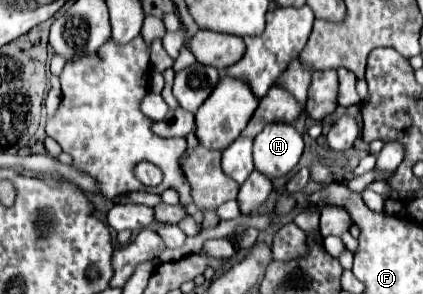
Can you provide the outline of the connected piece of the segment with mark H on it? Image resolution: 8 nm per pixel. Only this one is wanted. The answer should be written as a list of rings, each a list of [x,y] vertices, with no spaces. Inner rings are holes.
[[[272,123],[254,139],[254,167],[268,179],[284,177],[298,165],[302,149],[302,135],[292,125]]]

